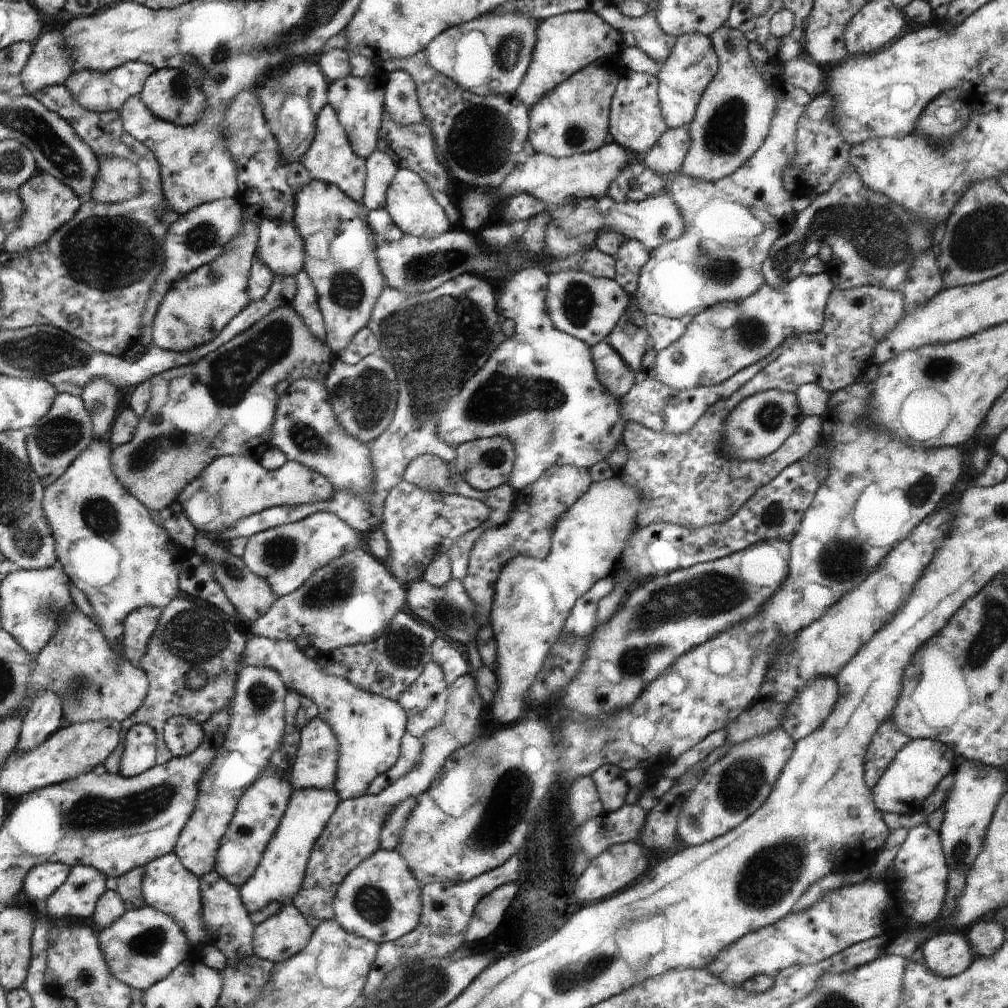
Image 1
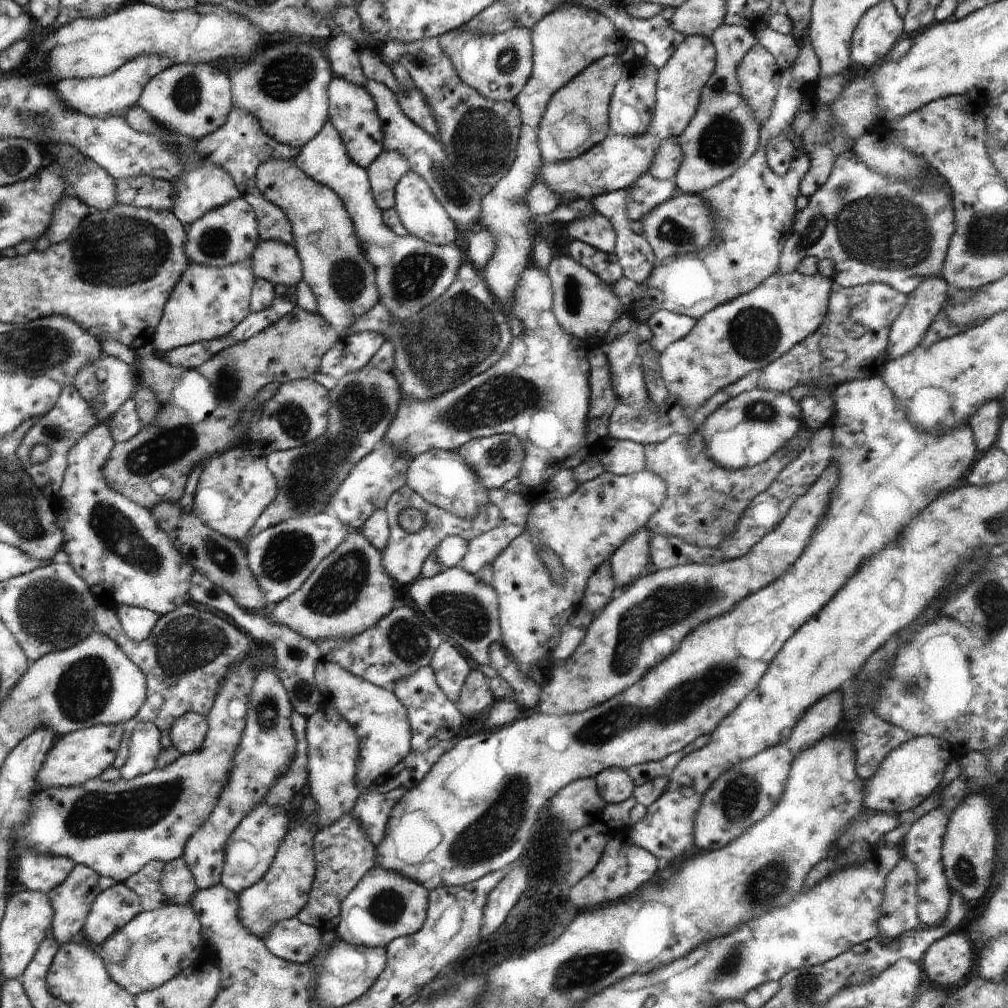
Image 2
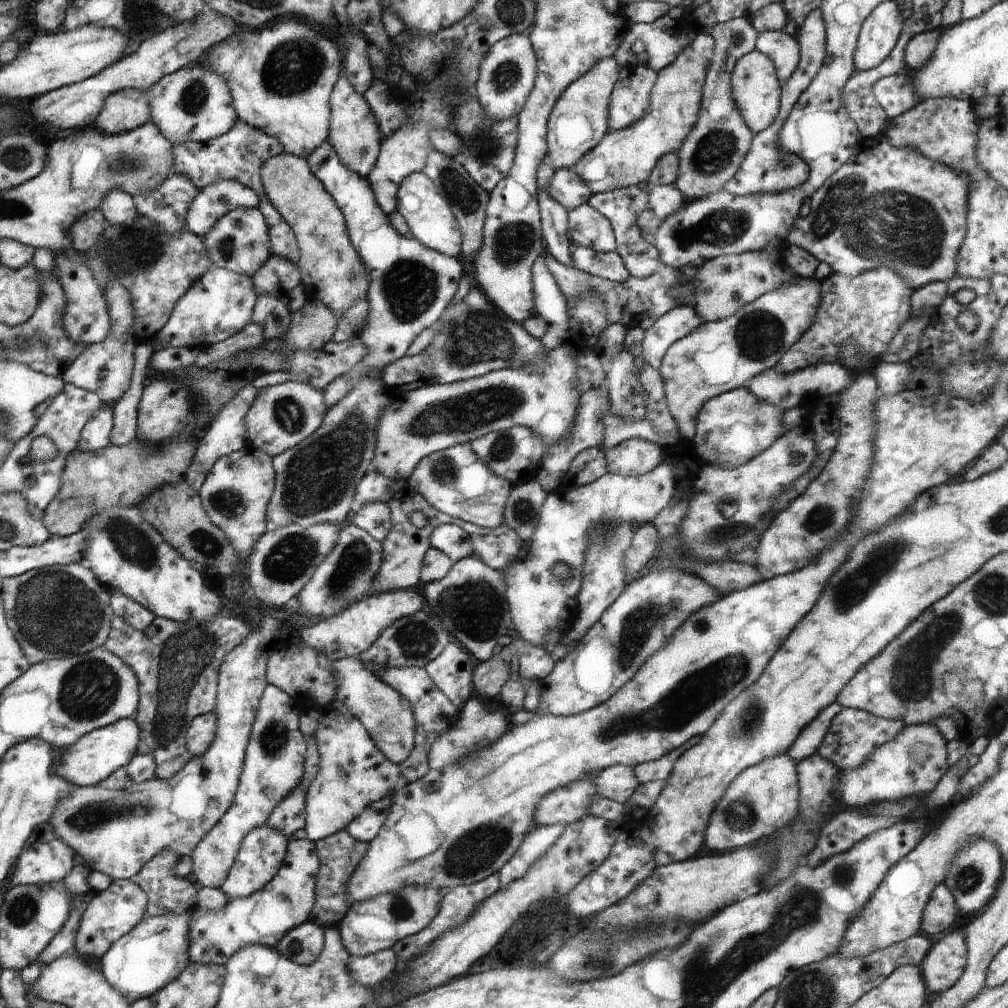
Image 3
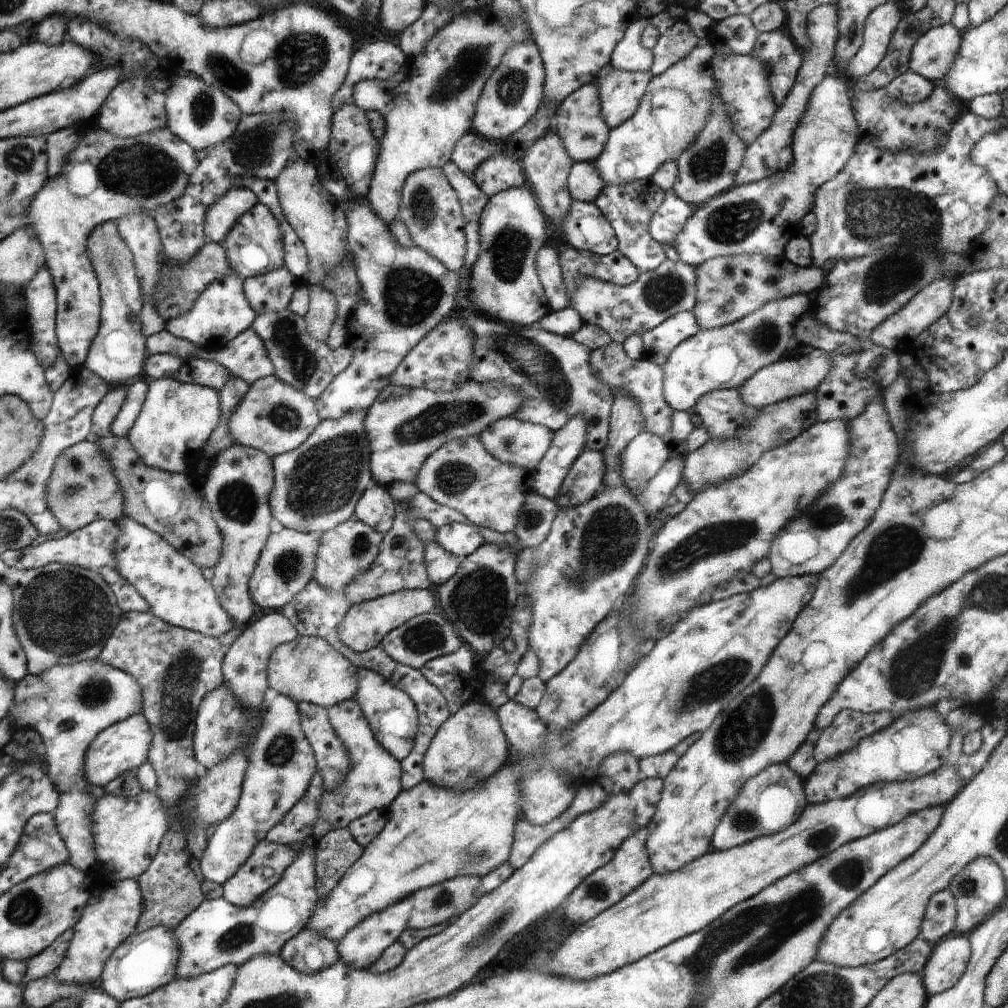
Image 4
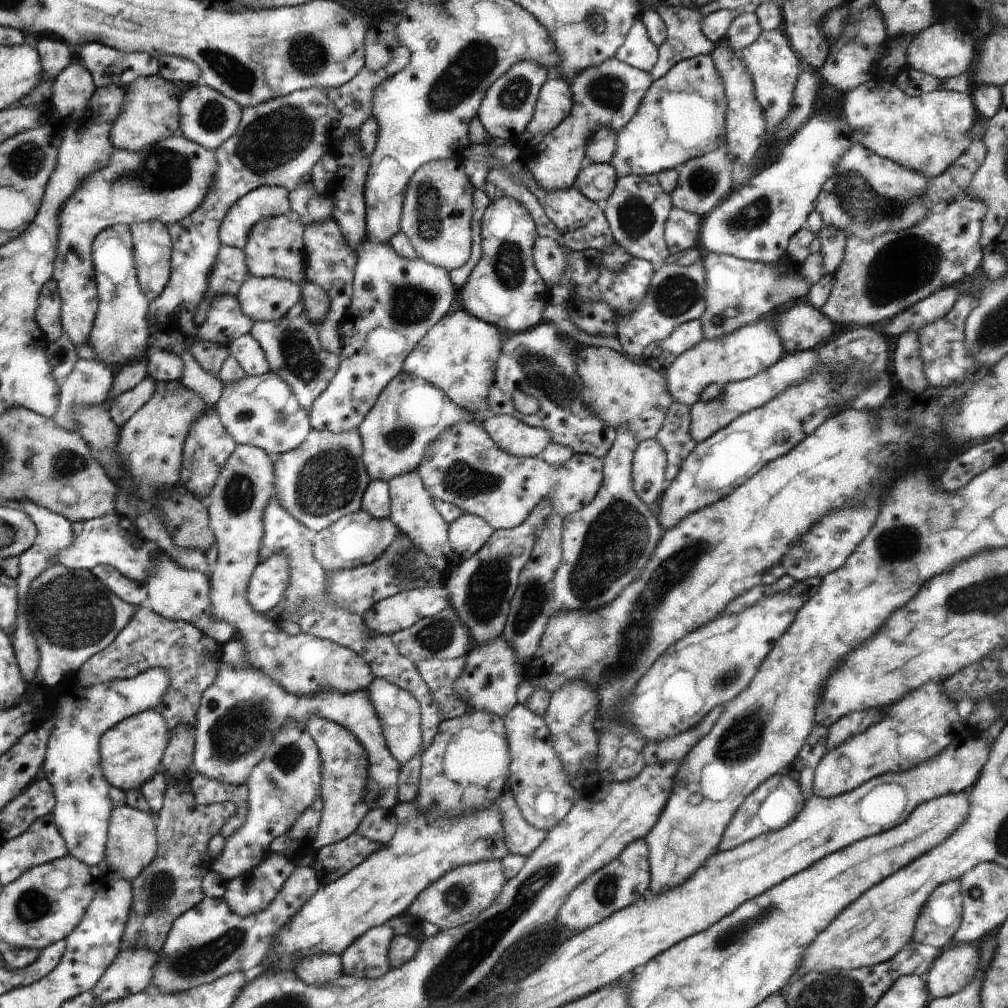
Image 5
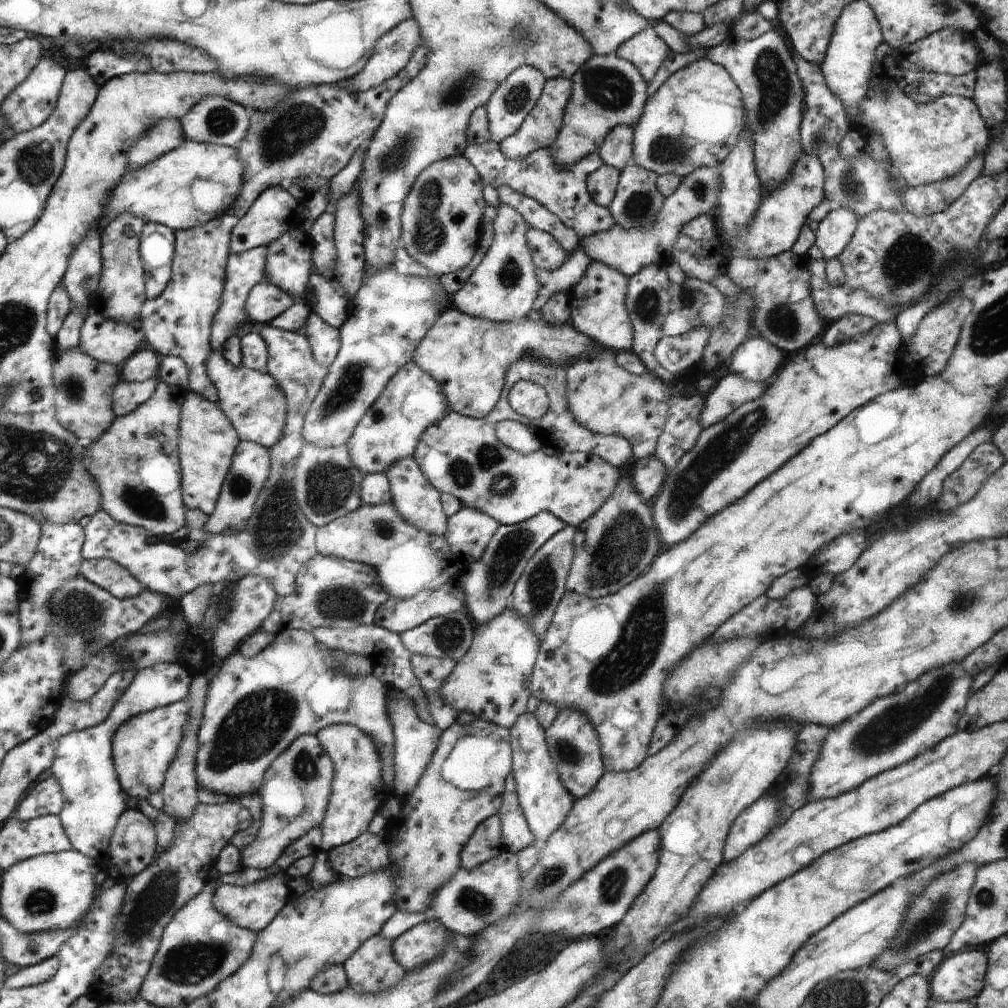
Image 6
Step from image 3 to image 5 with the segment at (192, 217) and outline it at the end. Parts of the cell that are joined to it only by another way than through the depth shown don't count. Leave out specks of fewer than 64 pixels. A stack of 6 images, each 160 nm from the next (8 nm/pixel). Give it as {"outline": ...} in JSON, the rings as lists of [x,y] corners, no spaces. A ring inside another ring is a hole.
{"outline":[[[260,186],[228,210],[223,225],[219,227],[219,240],[222,245],[243,250],[257,224],[266,218],[289,213],[291,202],[288,190],[276,186]]]}

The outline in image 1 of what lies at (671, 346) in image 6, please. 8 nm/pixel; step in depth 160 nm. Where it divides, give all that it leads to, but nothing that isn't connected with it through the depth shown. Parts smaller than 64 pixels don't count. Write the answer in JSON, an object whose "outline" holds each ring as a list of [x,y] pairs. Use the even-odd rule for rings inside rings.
{"outline":[[[646,315],[645,326],[656,351],[665,350],[685,332],[685,319],[670,319],[660,315]]]}

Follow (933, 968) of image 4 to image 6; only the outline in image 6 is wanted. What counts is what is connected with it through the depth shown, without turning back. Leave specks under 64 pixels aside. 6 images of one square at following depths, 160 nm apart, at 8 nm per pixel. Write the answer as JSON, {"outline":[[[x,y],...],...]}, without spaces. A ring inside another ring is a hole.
{"outline":[[[976,948],[946,956],[928,979],[932,1001],[974,1000],[983,989],[987,953]]]}

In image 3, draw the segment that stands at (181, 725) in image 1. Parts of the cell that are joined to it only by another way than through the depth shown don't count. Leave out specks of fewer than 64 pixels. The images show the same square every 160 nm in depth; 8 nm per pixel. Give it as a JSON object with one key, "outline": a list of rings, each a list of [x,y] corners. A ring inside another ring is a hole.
{"outline":[[[214,711],[202,714],[190,722],[187,727],[187,747],[192,756],[199,757],[207,752],[218,732],[218,715]]]}

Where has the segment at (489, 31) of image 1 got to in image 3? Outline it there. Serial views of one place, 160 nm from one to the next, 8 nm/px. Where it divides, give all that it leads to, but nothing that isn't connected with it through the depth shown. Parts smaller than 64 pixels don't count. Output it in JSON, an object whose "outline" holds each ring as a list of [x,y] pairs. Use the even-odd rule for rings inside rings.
{"outline":[[[525,33],[513,34],[495,42],[479,64],[479,77],[472,88],[484,114],[497,121],[516,117],[535,85],[537,58],[531,39]]]}

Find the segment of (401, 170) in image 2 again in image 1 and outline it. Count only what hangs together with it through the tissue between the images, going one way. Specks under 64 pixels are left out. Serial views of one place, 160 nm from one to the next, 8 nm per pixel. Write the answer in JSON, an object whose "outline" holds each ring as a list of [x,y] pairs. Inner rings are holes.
{"outline":[[[376,150],[367,158],[366,189],[363,195],[363,206],[368,210],[385,209],[386,190],[394,179],[398,164],[390,155]]]}

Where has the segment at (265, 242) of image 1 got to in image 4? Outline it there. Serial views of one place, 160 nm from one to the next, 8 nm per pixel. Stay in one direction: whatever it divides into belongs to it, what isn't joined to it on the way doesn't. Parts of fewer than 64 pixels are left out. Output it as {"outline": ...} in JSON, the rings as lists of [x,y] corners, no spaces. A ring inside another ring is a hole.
{"outline":[[[286,266],[263,275],[242,279],[243,293],[250,306],[260,314],[264,311],[283,311],[296,290],[296,276]]]}

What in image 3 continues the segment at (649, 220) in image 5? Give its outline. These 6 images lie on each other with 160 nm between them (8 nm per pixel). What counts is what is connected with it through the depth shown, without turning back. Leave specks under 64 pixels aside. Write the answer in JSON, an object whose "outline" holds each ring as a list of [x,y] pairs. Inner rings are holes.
{"outline":[[[644,181],[640,185],[594,193],[587,202],[610,221],[615,234],[616,252],[622,257],[624,266],[631,276],[639,279],[646,278],[652,272],[656,272],[656,266],[661,261],[659,250],[642,237],[637,223],[638,215],[648,204],[648,186],[649,182]]]}

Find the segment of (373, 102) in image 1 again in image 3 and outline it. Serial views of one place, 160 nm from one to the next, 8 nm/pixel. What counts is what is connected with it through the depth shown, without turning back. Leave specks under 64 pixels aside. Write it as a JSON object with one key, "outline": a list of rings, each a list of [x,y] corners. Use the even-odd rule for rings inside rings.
{"outline":[[[346,76],[336,82],[330,101],[330,136],[327,140],[350,170],[367,178],[382,152],[384,140],[375,114],[370,110],[367,99],[354,89]]]}

